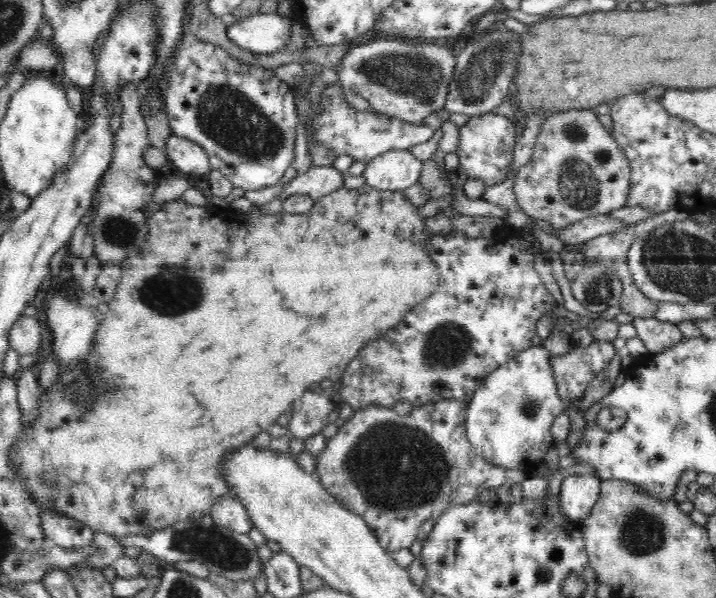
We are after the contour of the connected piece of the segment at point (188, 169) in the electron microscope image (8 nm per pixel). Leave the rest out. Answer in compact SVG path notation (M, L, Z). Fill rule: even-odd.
M172 134L166 140L166 155L172 166L186 174L207 174L213 168L209 163L208 153L192 139Z

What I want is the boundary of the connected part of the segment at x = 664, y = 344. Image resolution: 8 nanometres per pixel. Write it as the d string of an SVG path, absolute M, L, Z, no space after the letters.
M639 319L632 323L649 354L660 353L686 340L676 324L660 322L657 319Z

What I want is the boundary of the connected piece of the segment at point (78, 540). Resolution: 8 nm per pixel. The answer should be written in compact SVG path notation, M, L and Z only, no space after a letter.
M44 509L40 516L45 538L50 540L50 544L75 549L93 540L95 532L82 521L77 521L54 509Z

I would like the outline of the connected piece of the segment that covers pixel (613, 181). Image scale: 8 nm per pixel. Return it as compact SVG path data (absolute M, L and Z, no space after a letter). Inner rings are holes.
M570 109L551 114L540 126L530 162L520 166L514 175L513 191L524 213L543 226L557 229L624 207L629 197L630 177L629 160L599 117L591 109Z

